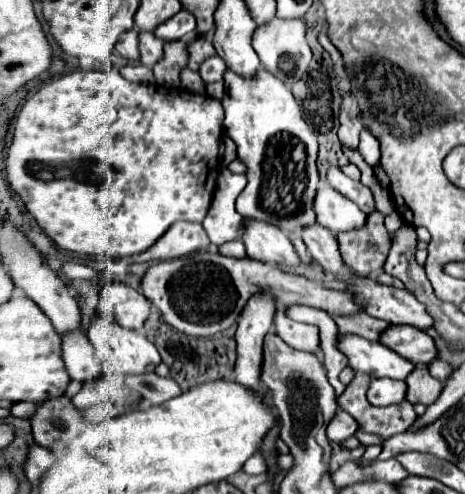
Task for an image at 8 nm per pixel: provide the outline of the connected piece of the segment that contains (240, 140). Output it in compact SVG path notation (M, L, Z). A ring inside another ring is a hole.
M266 69L258 71L258 77L254 79L242 79L236 73L226 71L224 75L226 83L226 93L222 97L224 103L224 131L226 135L238 145L238 157L244 159L246 165L246 177L248 185L240 193L236 201L238 213L242 213L248 219L254 221L276 221L276 225L284 231L302 231L304 227L310 227L316 223L314 217L314 197L318 191L320 183L320 173L318 173L318 139L316 131L304 121L302 109L296 103L294 95L282 81L276 77L270 77Z

